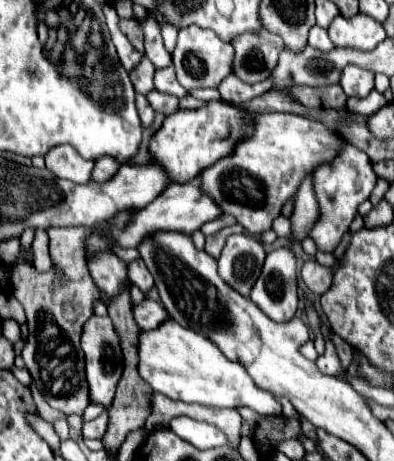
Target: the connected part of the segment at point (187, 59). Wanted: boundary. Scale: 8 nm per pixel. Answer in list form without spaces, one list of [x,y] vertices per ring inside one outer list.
[[[189,25],[179,29],[177,45],[173,49],[173,67],[177,71],[179,83],[189,93],[191,89],[197,87],[217,87],[227,75],[231,75],[231,55],[233,55],[233,47],[221,41],[213,31],[201,29],[197,25]]]

